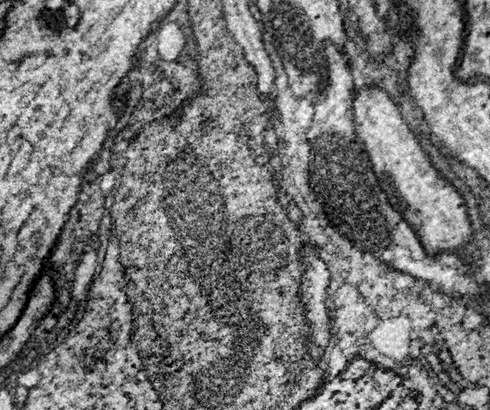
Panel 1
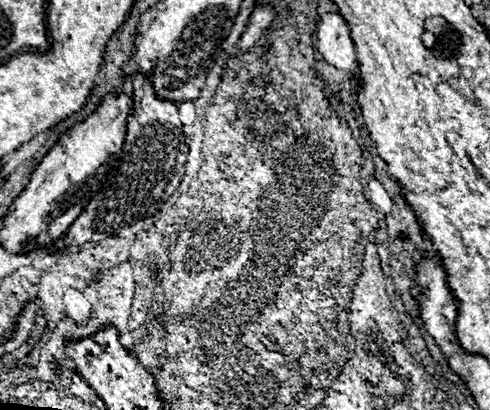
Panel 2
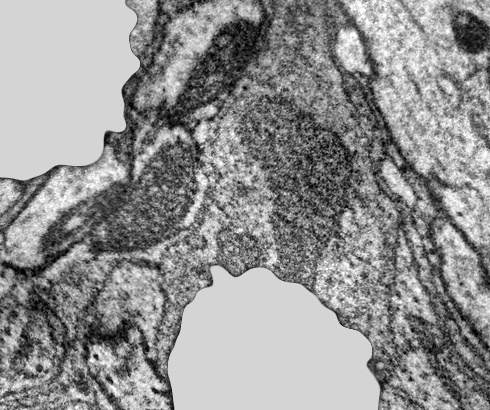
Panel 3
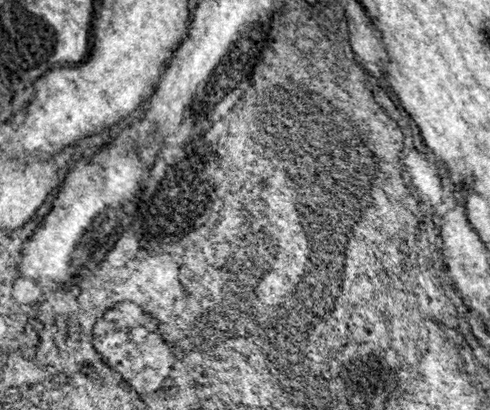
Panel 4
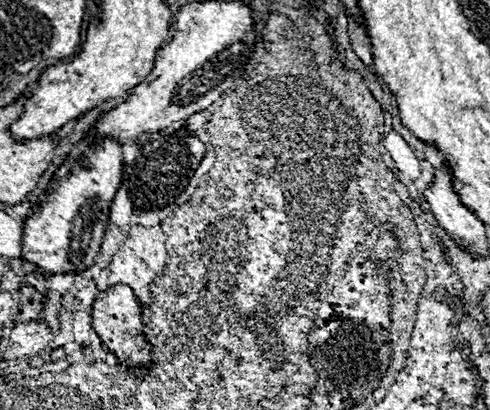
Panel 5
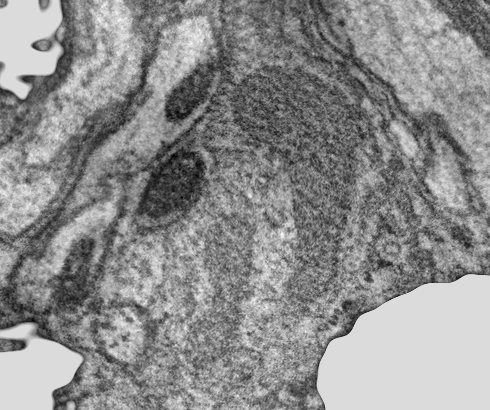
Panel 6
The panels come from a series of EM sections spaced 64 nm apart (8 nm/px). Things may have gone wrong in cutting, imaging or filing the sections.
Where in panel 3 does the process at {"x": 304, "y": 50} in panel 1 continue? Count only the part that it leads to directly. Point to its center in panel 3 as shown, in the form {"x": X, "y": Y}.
{"x": 205, "y": 49}

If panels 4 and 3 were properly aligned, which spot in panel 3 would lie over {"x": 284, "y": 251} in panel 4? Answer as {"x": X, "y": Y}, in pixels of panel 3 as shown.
{"x": 255, "y": 261}

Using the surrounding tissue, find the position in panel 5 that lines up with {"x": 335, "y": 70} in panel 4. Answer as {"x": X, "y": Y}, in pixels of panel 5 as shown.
{"x": 333, "y": 62}

